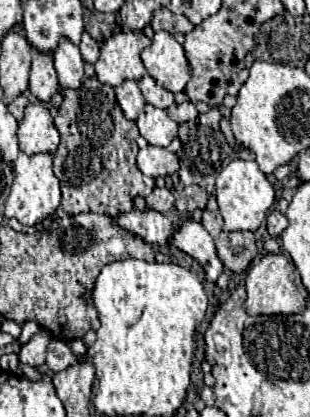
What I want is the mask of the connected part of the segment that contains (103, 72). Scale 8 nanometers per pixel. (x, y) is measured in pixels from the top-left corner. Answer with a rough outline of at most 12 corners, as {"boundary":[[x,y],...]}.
{"boundary":[[119,32],[101,46],[95,74],[103,84],[139,80],[151,40]]}

